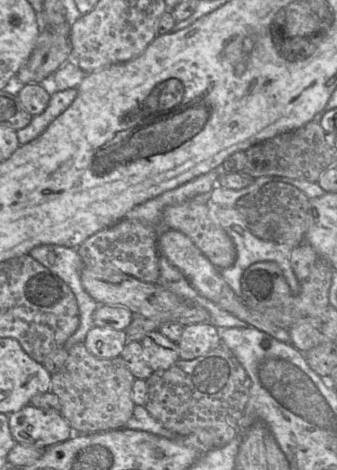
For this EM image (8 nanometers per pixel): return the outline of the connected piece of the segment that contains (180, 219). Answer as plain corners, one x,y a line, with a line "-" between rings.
203,193
180,204
165,206
163,219
170,229
180,231
188,236
215,267
223,269
235,262
236,248
225,230
209,217
209,197
210,193

